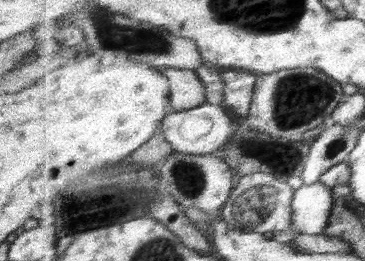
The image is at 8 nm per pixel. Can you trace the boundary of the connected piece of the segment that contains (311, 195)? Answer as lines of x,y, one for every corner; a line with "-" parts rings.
320,180
296,190
293,201
293,227
305,235
325,234
331,226
337,196
330,186

